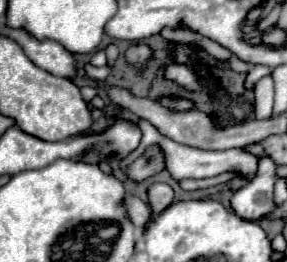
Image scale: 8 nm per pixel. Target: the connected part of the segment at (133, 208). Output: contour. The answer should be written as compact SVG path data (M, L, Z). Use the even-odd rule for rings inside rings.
M127 194L123 206L125 206L125 212L129 214L129 220L131 220L137 228L141 228L141 226L145 226L145 224L149 222L149 218L151 218L151 208L149 208L147 202L139 200L137 196L129 196L129 194Z

